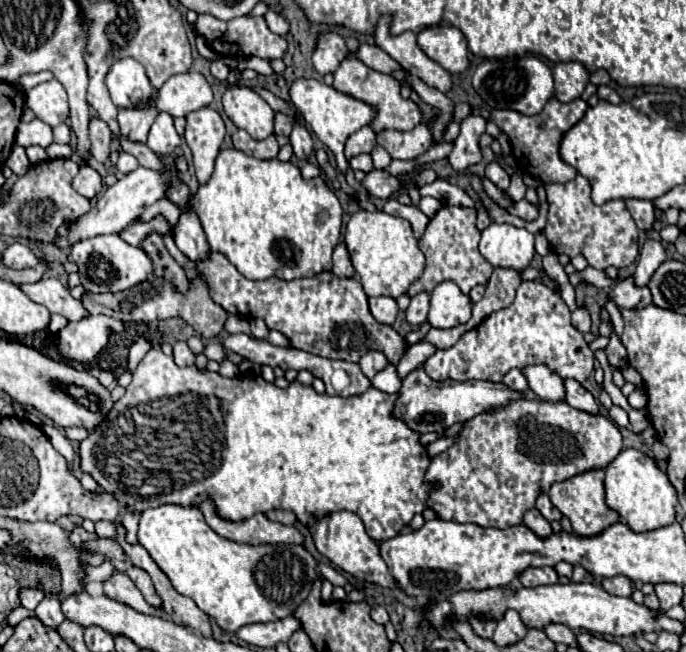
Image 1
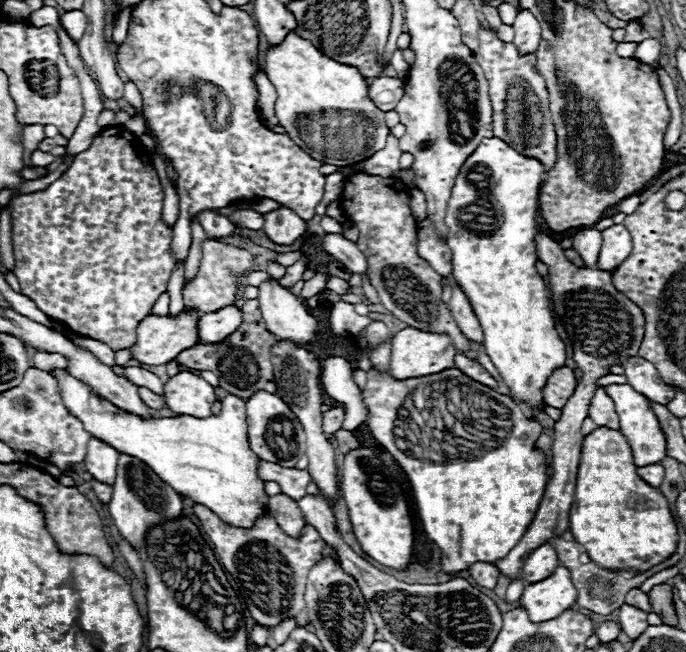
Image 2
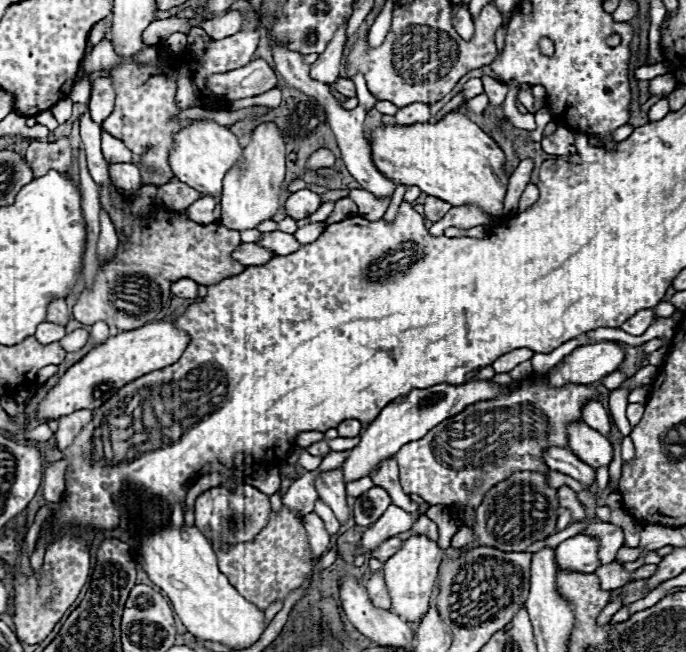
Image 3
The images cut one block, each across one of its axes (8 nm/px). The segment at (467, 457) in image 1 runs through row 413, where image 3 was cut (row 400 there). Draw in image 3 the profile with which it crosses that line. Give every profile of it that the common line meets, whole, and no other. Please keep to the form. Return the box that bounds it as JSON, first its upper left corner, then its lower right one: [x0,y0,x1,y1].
[396,384,598,510]

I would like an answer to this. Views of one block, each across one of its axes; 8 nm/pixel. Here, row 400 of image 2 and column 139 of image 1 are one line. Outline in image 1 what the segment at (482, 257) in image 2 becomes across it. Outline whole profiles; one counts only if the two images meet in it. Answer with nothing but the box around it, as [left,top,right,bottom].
[138,504,320,632]

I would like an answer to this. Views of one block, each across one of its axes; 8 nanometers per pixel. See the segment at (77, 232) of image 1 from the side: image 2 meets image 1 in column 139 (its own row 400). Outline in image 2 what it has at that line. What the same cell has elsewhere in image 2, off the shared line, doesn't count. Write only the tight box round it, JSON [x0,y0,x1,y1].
[164,372,216,418]

